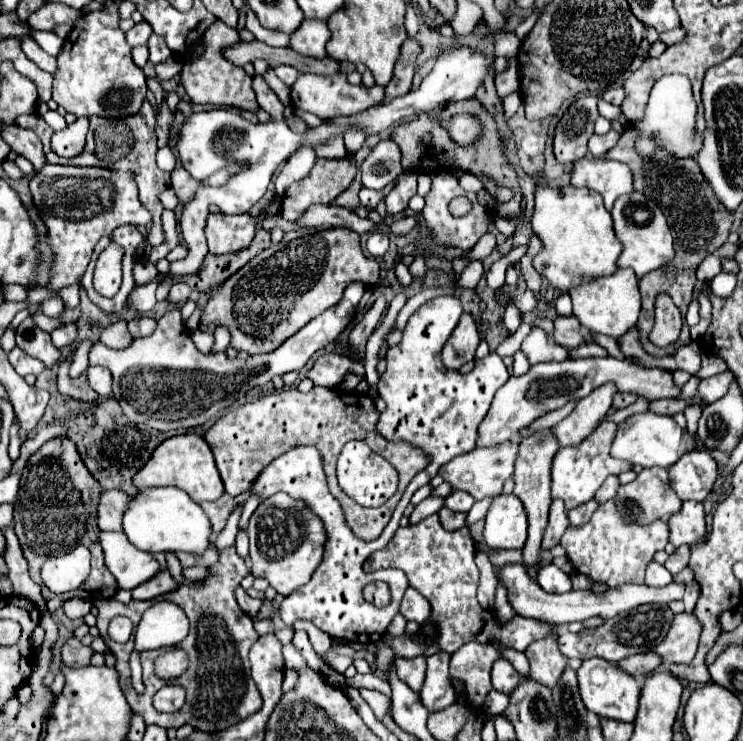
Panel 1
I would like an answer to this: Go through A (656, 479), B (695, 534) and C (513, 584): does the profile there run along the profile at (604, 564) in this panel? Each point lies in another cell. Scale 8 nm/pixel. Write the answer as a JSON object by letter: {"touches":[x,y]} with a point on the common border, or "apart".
{"A":{"touches":[630,521]},"B":{"touches":[669,531]},"C":{"touches":[626,583]}}

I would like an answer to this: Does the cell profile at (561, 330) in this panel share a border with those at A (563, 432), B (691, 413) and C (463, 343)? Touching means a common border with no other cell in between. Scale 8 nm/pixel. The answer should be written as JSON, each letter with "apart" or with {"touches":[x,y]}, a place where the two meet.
{"A":"apart","B":"apart","C":"apart"}

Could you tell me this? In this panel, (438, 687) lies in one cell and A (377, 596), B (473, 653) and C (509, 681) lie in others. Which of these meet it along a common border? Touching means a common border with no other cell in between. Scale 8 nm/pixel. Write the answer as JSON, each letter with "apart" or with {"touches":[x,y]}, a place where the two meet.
{"A":"apart","B":{"touches":[449,666]},"C":"apart"}

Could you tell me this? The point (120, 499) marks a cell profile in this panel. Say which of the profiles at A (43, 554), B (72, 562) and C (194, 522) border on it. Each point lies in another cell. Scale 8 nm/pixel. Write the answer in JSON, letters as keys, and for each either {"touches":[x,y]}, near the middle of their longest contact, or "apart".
{"A":{"touches":[97,512]},"B":"apart","C":{"touches":[124,513]}}

